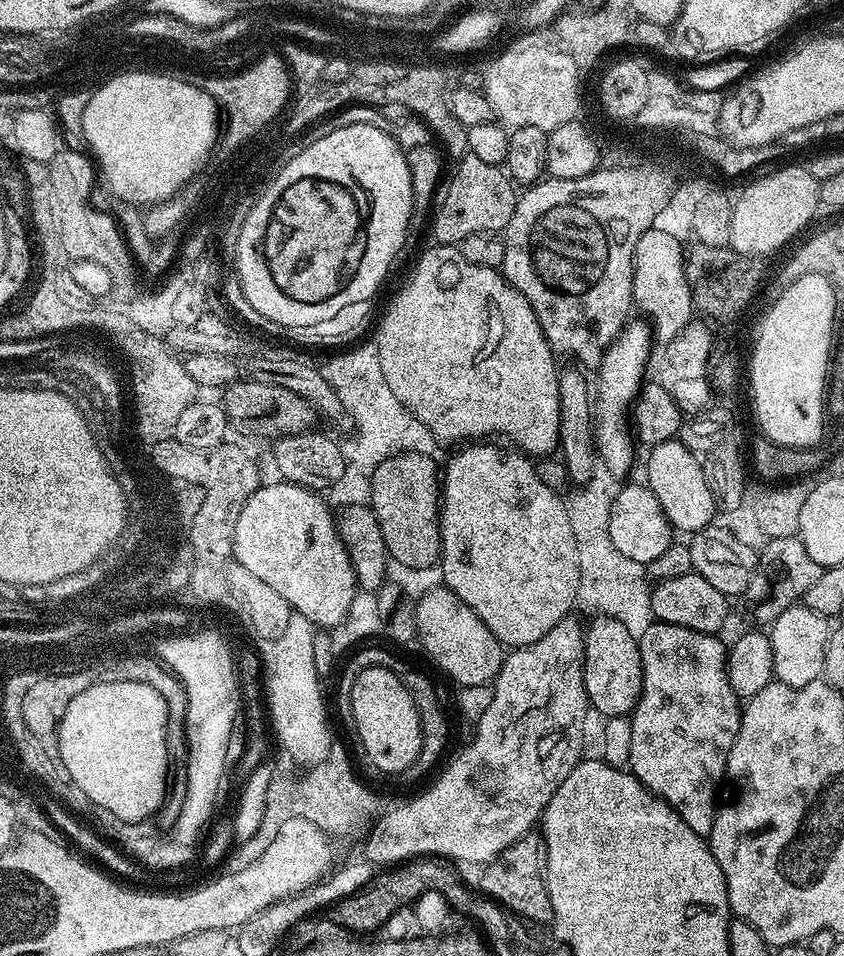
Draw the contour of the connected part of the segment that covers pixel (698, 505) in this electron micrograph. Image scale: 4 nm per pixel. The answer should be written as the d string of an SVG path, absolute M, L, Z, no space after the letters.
M680 439L651 445L649 452L652 453L648 456L646 483L654 498L658 498L673 529L677 533L691 534L709 527L713 523L712 515L717 515L718 509L704 477L701 457L684 446Z

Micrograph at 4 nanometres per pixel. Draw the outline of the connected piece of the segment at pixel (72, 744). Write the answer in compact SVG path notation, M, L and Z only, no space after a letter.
M108 678L100 685L90 686L89 689L82 690L66 707L66 712L60 720L57 730L58 746L61 751L62 762L65 763L66 770L69 771L70 778L74 780L85 791L86 797L93 801L95 806L102 810L110 810L116 818L122 822L139 825L147 821L147 816L152 816L163 805L166 800L166 793L170 788L170 749L168 746L168 707L166 698L160 693L159 687L155 683L145 682L140 678Z

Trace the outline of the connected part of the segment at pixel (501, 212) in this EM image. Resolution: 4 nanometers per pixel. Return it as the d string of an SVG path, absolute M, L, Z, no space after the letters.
M470 154L463 156L455 167L456 173L448 189L447 184L443 189L438 207L430 220L430 232L432 228L432 236L436 239L433 241L440 246L459 246L466 238L470 238L470 234L503 233L514 214L518 199L518 188L512 177L501 165L482 162Z

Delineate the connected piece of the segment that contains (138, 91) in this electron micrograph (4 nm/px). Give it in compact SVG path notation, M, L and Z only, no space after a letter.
M144 71L124 76L124 80L116 80L116 84L108 83L108 88L92 100L91 107L86 107L82 114L82 126L83 139L88 139L93 152L91 155L94 160L96 155L104 171L104 180L112 187L113 194L128 204L153 206L171 200L185 183L196 176L195 172L207 160L209 162L217 147L222 120L218 115L217 102L210 93L178 76Z

